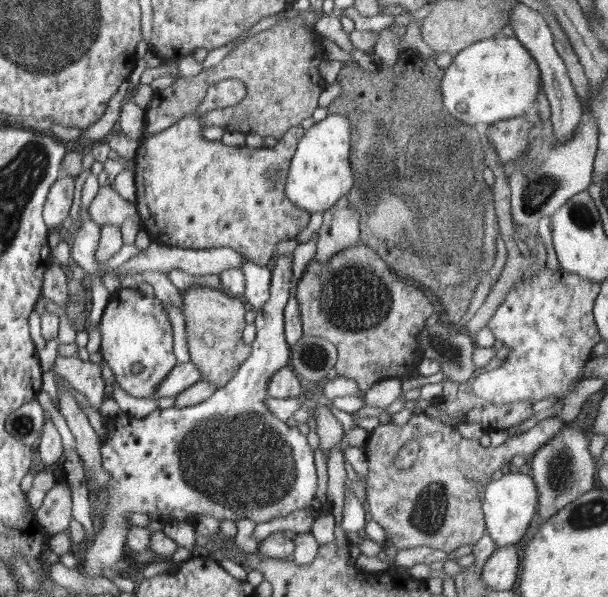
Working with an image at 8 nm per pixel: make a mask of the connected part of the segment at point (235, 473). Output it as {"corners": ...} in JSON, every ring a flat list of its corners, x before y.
{"corners":[[280,255,271,268,269,300,261,308,255,309,257,337,252,343,254,352,251,352,251,356,225,387,217,389,207,401,183,408,159,407,143,420,127,420,123,414,107,419,107,433,100,443,100,454,102,468,110,477,106,482,109,503,103,510,101,529,85,556,85,575,101,577,105,567,115,570,115,563,124,558,127,532,132,526,129,516,133,512,159,516,163,522,185,521,195,524,194,516,213,516,219,522,237,522,247,518,259,523,269,522,297,509,308,508,310,512,313,509,315,496,323,492,323,484,319,484,319,456,315,456,316,448,311,448,311,440,307,440,307,435,298,427,291,427,287,420,279,420,265,405,271,376,290,362,291,346,286,341,283,311,291,296,289,288,293,285,292,256]]}

